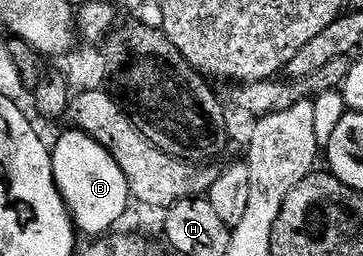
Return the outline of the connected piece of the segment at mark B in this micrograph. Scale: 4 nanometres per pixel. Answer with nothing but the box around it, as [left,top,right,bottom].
[51,130,130,238]

